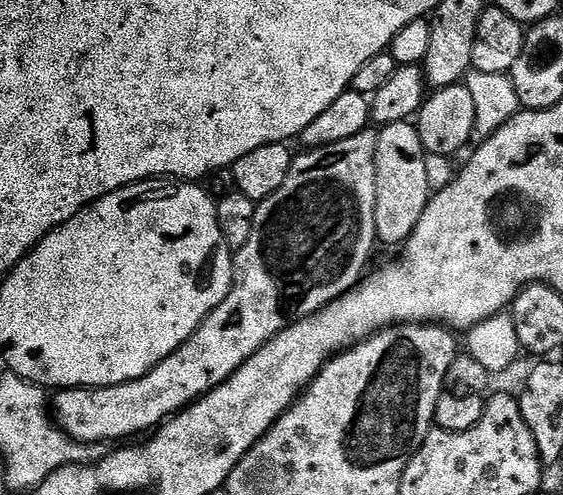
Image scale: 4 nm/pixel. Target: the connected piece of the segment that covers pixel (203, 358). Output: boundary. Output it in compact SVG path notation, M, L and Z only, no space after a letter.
M368 127L364 131L360 131L360 135L352 135L352 139L344 139L341 143L332 143L328 147L320 147L319 149L306 149L302 151L302 154L299 152L290 165L288 179L284 179L284 183L277 191L272 191L272 195L268 195L268 199L257 202L258 210L256 211L256 219L252 223L252 236L248 238L248 243L244 243L242 249L233 254L234 282L225 299L203 319L200 327L180 348L172 351L172 355L168 355L168 359L164 359L156 367L152 367L152 371L140 375L140 379L132 379L123 385L109 385L103 389L57 390L52 397L52 416L58 428L65 431L73 441L80 441L89 446L93 446L94 441L118 441L121 437L134 439L137 438L134 437L137 433L143 432L142 434L145 434L147 431L153 431L159 425L169 421L174 414L181 413L187 405L194 404L199 397L203 397L204 394L215 389L217 385L225 383L245 361L252 359L252 355L256 355L256 351L260 351L260 347L264 347L264 343L268 343L276 335L280 335L280 331L287 329L293 322L319 313L328 303L332 303L337 297L343 297L349 289L354 288L367 272L368 266L366 264L369 263L370 256L374 253L374 245L376 246L378 241L376 235L376 167L374 166L377 142L377 132Z

